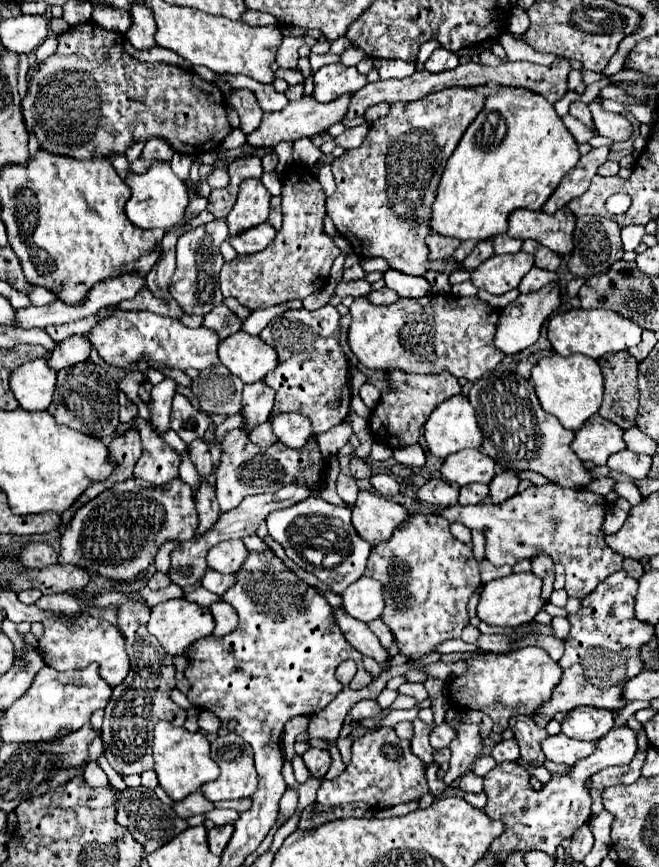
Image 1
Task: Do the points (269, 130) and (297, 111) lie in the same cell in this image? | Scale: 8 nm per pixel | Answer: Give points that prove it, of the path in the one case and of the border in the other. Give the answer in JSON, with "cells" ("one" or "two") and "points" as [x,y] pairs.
{"cells":"one","points":[[286,124]]}

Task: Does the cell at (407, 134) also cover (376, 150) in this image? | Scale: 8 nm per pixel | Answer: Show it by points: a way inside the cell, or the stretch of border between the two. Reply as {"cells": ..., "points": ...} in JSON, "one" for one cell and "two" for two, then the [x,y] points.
{"cells":"one","points":[[392,139]]}

